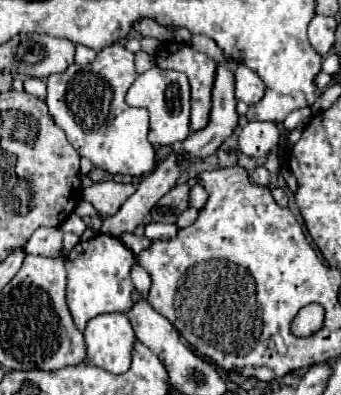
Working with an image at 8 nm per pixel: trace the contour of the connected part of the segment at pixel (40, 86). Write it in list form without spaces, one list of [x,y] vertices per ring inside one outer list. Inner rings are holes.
[[[26,78],[24,80],[24,90],[32,96],[38,96],[38,98],[46,96],[46,84],[40,78]]]

